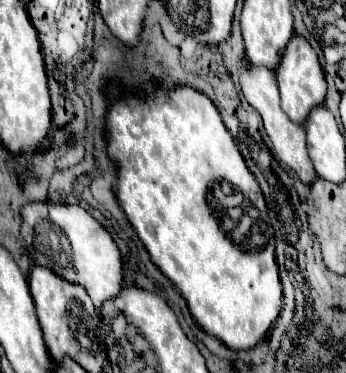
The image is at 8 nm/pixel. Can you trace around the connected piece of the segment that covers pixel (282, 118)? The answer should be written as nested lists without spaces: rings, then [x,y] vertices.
[[[243,59],[243,67],[241,67],[241,87],[243,87],[243,95],[245,99],[259,111],[259,115],[263,117],[263,125],[265,125],[265,131],[277,151],[277,157],[287,163],[297,175],[299,179],[305,183],[305,185],[311,185],[317,177],[317,173],[313,171],[313,163],[307,155],[307,149],[305,149],[305,129],[303,125],[297,125],[293,123],[285,111],[281,109],[279,105],[279,89],[277,89],[277,81],[275,81],[275,71],[271,69],[265,69],[265,67],[251,67],[247,63],[247,59]]]

